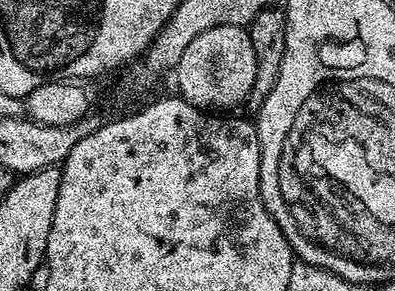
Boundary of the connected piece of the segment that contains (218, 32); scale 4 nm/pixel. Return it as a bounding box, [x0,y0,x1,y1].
[174,25,256,111]

